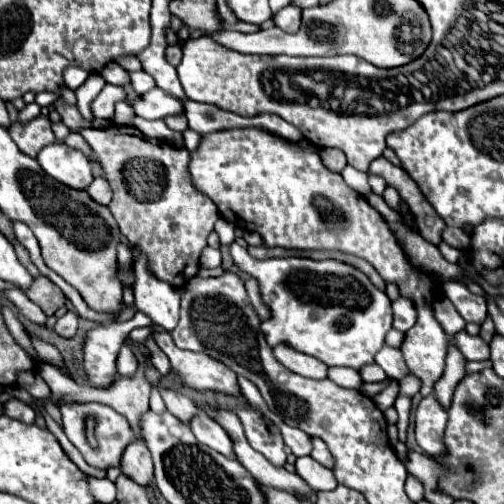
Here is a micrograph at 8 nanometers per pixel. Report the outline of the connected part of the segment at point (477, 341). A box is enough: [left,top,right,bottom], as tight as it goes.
[455,330,489,360]

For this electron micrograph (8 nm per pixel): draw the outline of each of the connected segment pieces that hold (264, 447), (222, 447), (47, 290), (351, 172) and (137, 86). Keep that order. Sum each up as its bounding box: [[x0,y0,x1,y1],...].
[[235,402,287,466],[191,412,233,456],[27,274,65,316],[341,166,371,194],[129,70,155,94]]

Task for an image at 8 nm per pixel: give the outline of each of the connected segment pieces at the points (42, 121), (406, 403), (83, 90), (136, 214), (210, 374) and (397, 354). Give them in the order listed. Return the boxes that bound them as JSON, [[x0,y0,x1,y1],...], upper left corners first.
[[9,116,55,158],[395,394,411,442],[75,74,105,120],[81,126,219,288],[153,330,241,396],[375,346,409,380]]

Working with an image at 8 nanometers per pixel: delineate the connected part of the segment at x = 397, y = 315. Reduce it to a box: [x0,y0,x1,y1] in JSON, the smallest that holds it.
[392,298,417,330]

